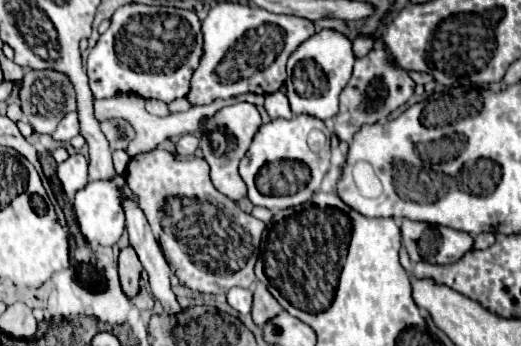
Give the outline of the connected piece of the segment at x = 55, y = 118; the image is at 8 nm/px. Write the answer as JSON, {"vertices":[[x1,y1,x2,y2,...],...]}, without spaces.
{"vertices":[[30,70,24,74,20,86,20,106,32,128,40,134,52,134,66,112,76,110,76,90,66,74,56,70]]}

